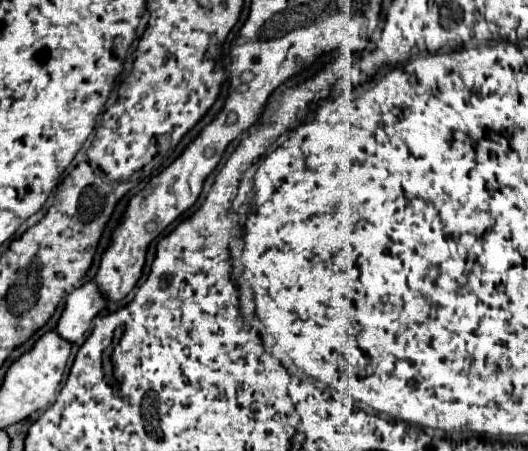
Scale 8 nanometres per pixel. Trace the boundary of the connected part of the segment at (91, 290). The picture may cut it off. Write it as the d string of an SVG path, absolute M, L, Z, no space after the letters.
M87 281L79 289L71 291L65 301L65 309L59 317L57 331L67 341L77 341L87 329L91 319L107 305L105 295L101 293L95 281Z

